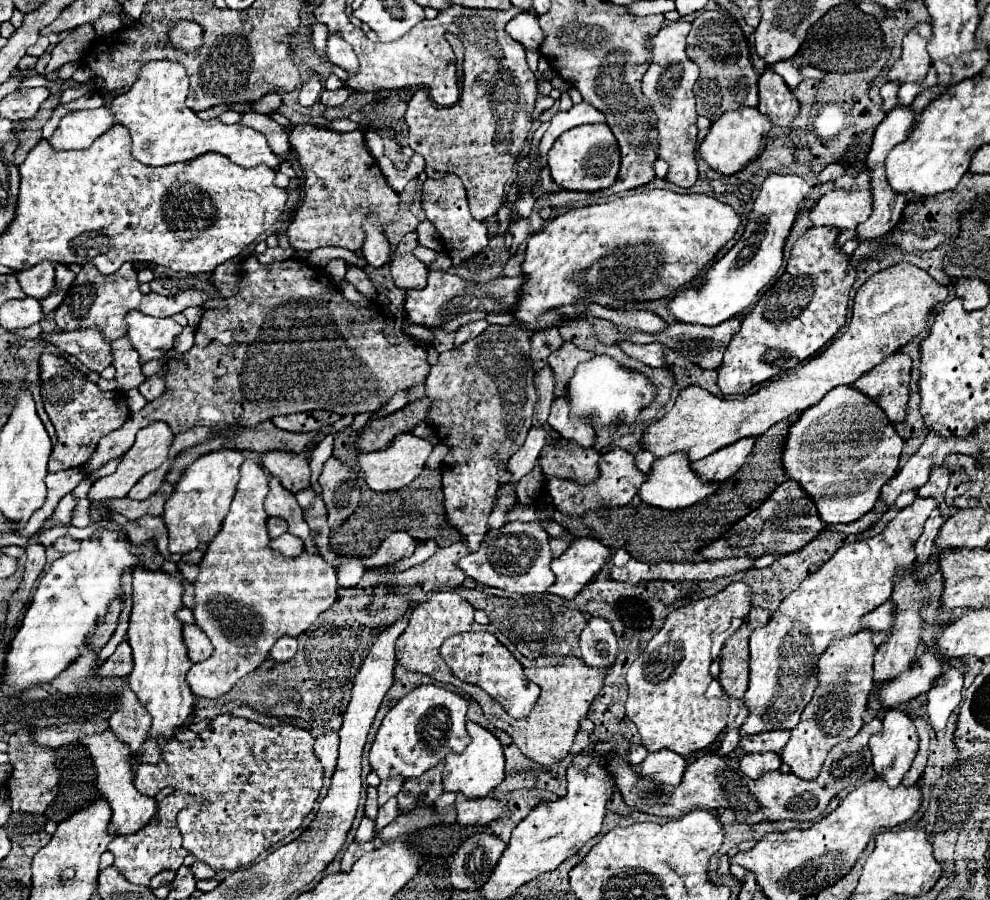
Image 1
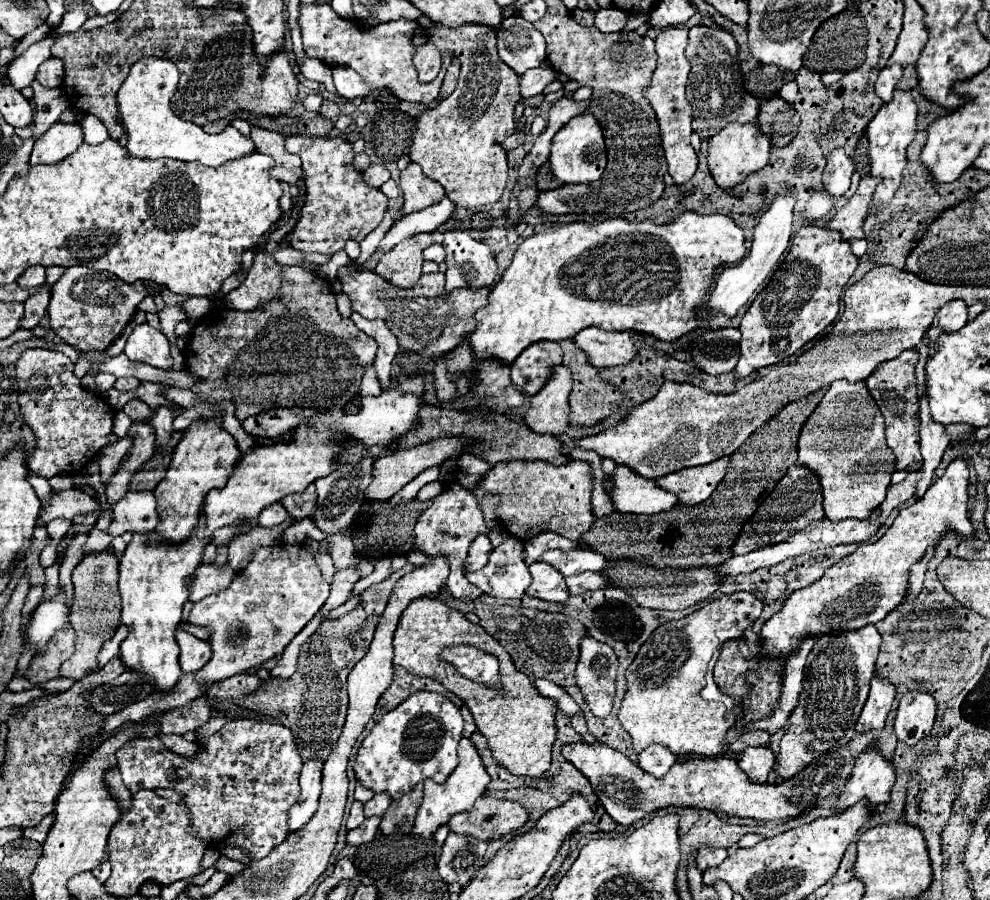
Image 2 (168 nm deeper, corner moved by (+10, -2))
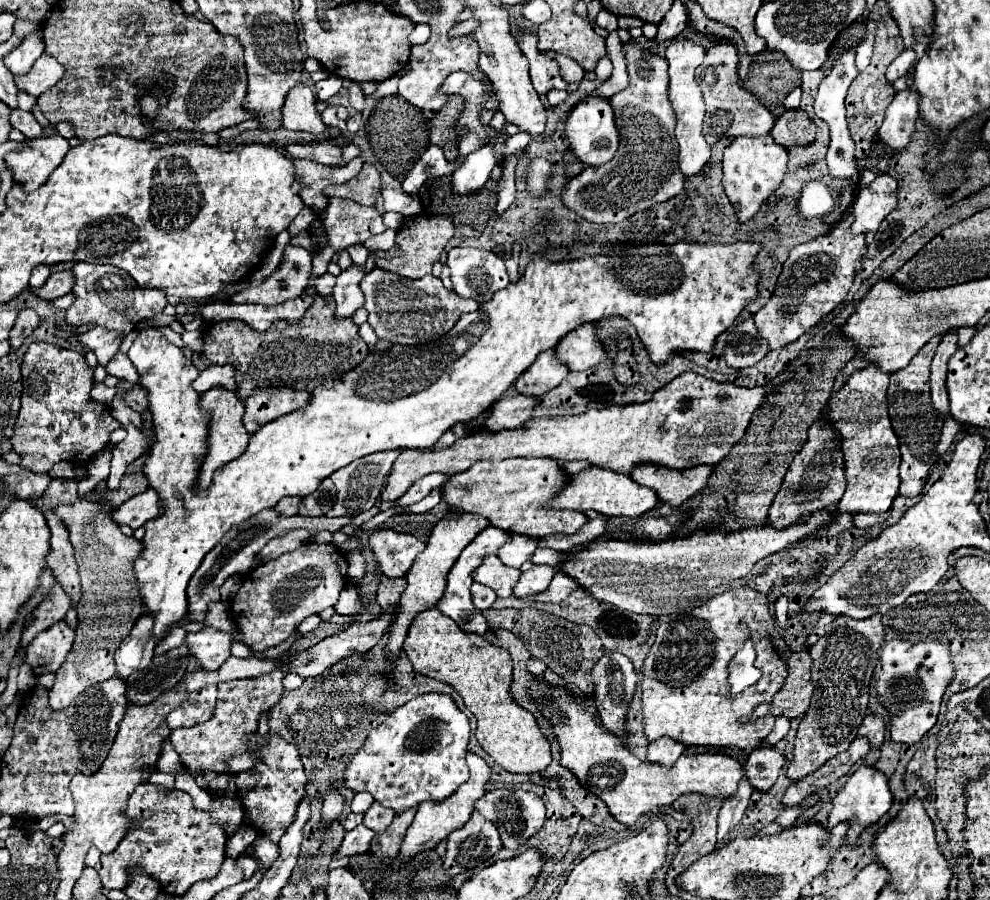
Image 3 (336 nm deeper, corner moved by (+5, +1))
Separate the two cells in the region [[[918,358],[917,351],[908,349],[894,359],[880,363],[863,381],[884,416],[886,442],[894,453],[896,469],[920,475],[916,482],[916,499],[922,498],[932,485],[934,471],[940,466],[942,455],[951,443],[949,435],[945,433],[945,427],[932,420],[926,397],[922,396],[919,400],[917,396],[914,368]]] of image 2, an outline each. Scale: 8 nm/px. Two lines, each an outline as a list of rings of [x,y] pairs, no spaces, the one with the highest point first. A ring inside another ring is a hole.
[[[908,349],[894,359],[880,363],[880,366],[863,381],[884,416],[886,442],[894,453],[895,467],[897,470],[908,472],[917,471],[921,464],[919,398],[914,375],[918,358],[917,351]]]
[[[925,396],[919,400],[919,446],[921,451],[921,464],[916,473],[920,479],[916,482],[914,498],[922,498],[930,485],[934,471],[940,466],[942,455],[951,443],[949,435],[945,433],[945,427],[932,420],[928,401]]]

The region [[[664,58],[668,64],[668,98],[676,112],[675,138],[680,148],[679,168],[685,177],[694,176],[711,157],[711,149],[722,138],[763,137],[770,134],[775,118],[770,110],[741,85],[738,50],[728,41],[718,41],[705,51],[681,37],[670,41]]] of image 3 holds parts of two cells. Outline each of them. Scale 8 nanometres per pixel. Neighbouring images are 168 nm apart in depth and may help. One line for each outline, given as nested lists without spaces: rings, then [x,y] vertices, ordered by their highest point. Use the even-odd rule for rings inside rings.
[[[681,37],[673,39],[667,46],[664,58],[668,64],[668,98],[676,112],[675,138],[680,148],[679,168],[685,177],[689,177],[698,174],[711,157],[712,146],[702,135],[706,106],[695,78],[695,70],[703,62],[706,51],[699,44]]]
[[[718,41],[705,52],[704,60],[695,70],[696,82],[701,89],[705,104],[705,117],[702,123],[702,135],[705,141],[714,146],[722,138],[763,137],[770,134],[775,118],[770,110],[753,97],[741,85],[738,73],[738,50],[728,41]]]

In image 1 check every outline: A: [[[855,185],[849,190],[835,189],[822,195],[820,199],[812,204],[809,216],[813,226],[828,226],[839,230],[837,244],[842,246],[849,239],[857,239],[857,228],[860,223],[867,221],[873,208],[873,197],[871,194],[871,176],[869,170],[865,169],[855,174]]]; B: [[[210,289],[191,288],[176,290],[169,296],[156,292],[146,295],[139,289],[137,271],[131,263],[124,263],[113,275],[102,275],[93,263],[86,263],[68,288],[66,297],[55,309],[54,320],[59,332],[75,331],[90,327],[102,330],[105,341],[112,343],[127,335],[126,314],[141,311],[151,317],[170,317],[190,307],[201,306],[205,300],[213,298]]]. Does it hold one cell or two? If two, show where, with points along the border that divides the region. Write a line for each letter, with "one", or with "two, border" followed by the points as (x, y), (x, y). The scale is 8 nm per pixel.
A: one
B: one

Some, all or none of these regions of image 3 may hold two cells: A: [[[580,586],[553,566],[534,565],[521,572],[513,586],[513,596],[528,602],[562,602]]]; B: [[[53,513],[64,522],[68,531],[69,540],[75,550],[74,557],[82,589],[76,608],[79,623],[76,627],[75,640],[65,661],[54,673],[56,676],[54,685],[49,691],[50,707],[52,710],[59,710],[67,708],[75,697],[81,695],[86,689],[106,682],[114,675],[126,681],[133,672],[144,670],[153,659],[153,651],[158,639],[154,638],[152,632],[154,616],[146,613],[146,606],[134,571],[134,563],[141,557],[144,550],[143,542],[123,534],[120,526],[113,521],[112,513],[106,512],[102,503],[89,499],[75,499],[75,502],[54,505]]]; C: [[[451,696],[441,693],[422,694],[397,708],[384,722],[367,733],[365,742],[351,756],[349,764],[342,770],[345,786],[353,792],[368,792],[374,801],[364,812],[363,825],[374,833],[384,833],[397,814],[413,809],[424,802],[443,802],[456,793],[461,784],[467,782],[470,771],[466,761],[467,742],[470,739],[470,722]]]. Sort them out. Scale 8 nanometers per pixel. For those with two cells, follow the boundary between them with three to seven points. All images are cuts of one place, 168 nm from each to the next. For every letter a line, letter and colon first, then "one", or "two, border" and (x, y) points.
A: two, border (557, 570), (544, 589), (523, 598)
B: two, border (145, 613), (135, 622), (113, 654), (116, 674)
C: two, border (374, 801), (376, 800), (385, 805), (396, 814)

